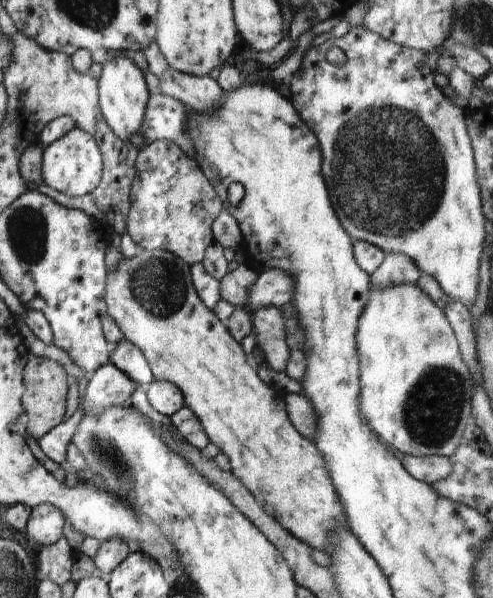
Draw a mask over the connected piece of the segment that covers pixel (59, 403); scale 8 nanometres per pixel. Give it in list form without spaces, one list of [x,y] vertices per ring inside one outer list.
[[[30,354],[27,358],[22,379],[25,386],[22,404],[25,413],[28,415],[26,431],[33,436],[33,439],[38,440],[42,435],[45,435],[45,433],[51,431],[63,421],[67,389],[71,378],[63,366],[45,356]]]

